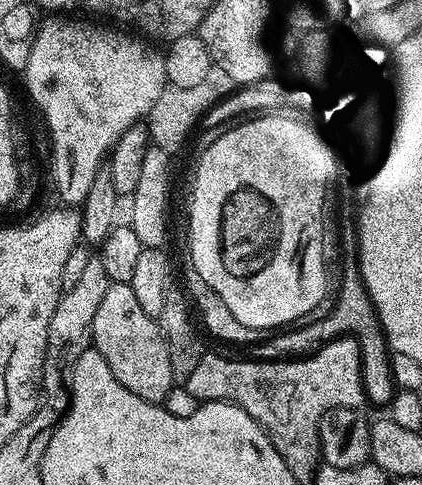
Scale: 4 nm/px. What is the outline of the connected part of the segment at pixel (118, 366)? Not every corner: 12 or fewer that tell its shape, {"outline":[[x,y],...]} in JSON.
{"outline":[[109,283],[91,347],[145,404],[174,386],[157,317]]}

